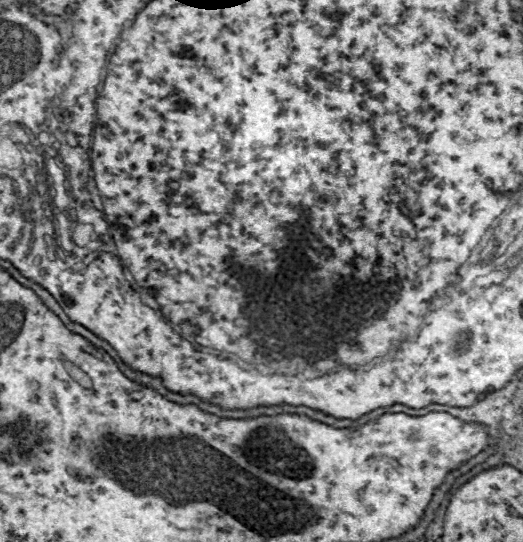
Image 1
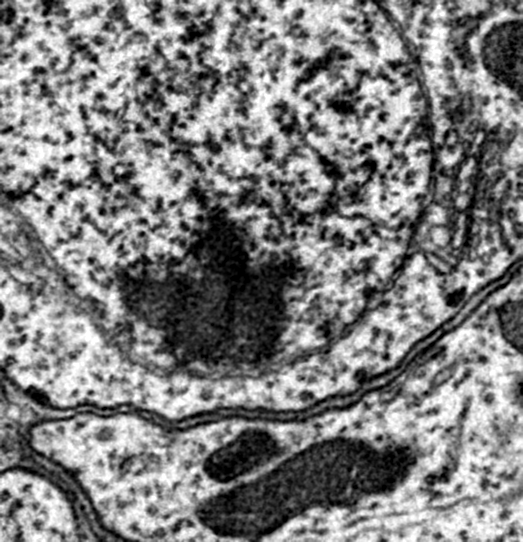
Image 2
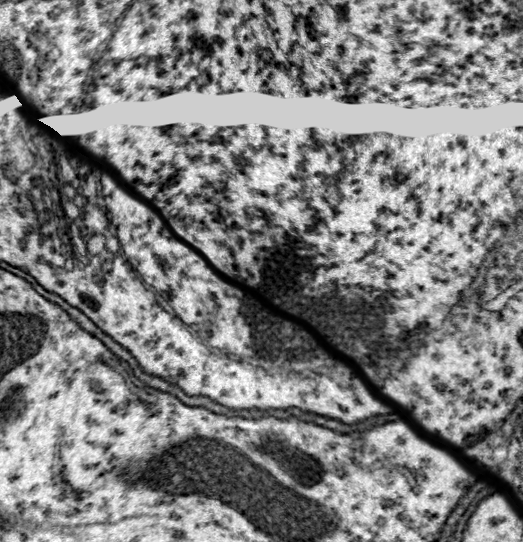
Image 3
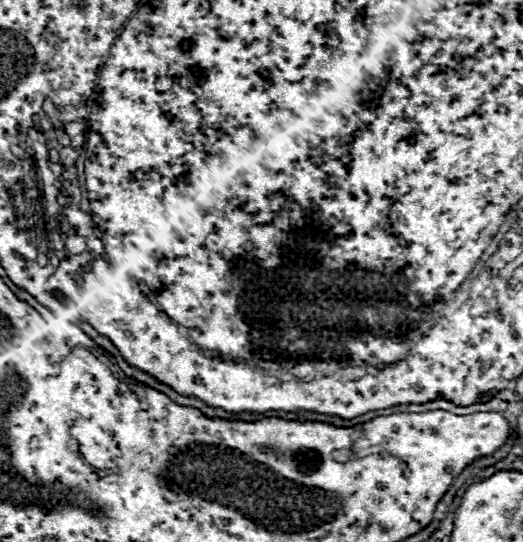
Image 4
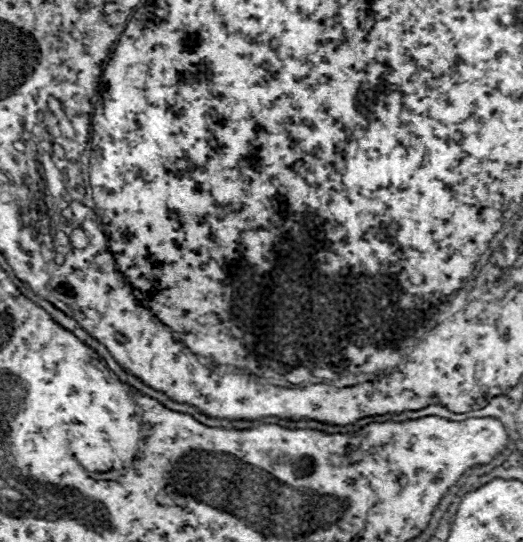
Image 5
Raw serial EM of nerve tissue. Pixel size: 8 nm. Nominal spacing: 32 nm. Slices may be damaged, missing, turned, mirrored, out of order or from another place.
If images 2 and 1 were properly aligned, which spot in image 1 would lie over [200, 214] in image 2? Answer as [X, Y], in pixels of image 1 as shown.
[322, 214]

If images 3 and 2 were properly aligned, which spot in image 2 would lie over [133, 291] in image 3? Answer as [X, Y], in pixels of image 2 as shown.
[407, 288]

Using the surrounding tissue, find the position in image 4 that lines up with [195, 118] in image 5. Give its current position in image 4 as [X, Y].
[190, 123]

